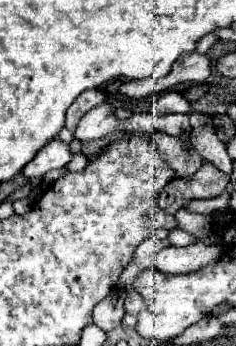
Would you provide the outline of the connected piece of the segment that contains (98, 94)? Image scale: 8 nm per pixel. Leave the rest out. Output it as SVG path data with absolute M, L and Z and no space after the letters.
M98 88L84 90L84 92L72 102L72 106L70 106L68 112L66 112L66 128L68 128L70 132L74 132L76 126L78 126L78 122L80 122L80 118L82 118L90 108L102 104L104 98L106 98L104 92L98 90Z

